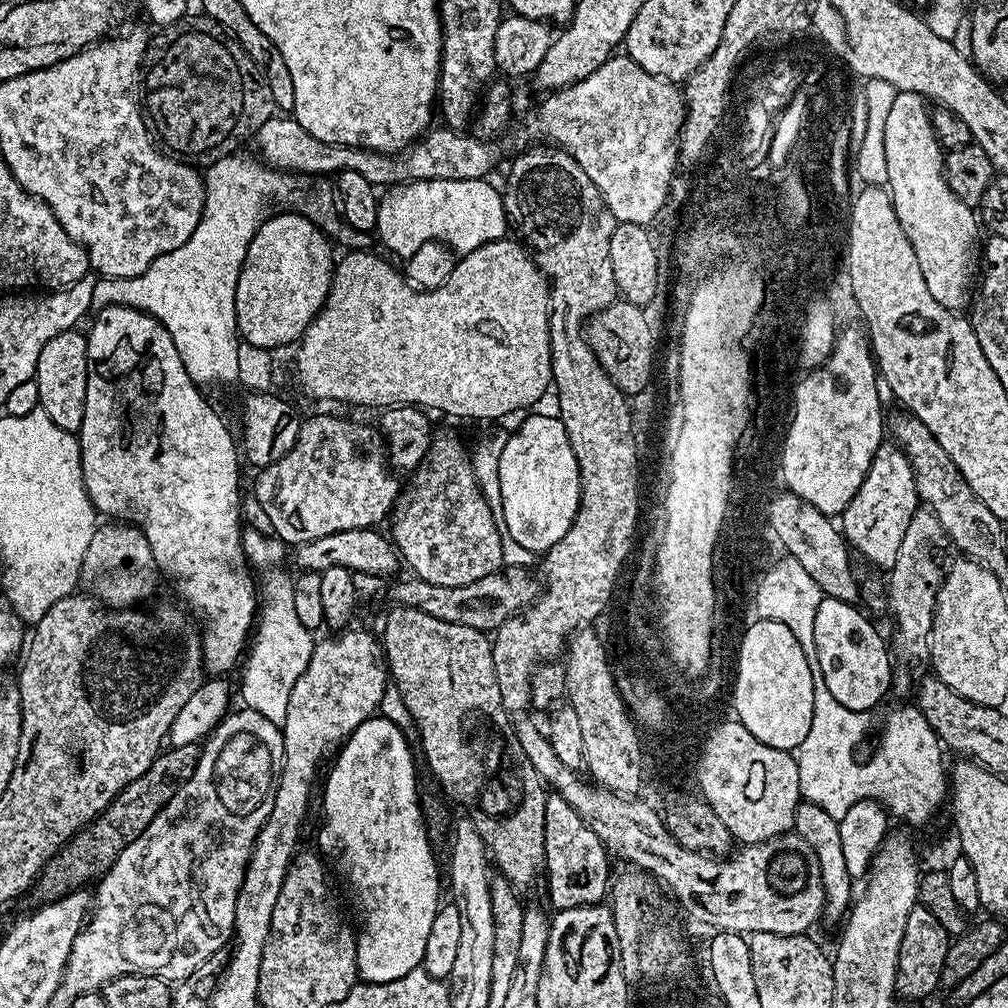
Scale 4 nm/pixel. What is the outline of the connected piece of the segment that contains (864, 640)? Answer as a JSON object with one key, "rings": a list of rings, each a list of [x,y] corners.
{"rings":[[[825,598],[820,601],[818,615],[814,618],[815,667],[820,671],[822,678],[826,682],[826,690],[830,690],[830,694],[839,704],[857,710],[872,710],[872,707],[884,695],[889,695],[892,687],[894,660],[890,655],[889,645],[887,648],[880,641],[879,630],[856,607],[855,603],[847,604],[841,600],[831,598]]]}

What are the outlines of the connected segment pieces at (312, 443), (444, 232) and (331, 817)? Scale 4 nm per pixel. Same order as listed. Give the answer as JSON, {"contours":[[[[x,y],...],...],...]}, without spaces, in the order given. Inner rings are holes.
{"contours":[[[[312,416],[309,420],[308,417],[301,419],[298,438],[294,442],[292,449],[282,458],[278,458],[278,462],[259,469],[255,475],[256,488],[254,488],[254,494],[258,498],[258,506],[262,506],[262,510],[266,510],[266,514],[270,518],[272,532],[279,536],[288,546],[299,546],[314,542],[315,539],[325,538],[327,535],[340,531],[354,530],[355,528],[375,529],[379,525],[379,520],[384,515],[385,519],[395,509],[397,499],[402,492],[402,484],[395,480],[397,477],[389,465],[389,452],[386,447],[385,437],[376,428],[374,430],[368,424],[359,424],[356,420],[339,420],[336,416]]],[[[487,179],[470,181],[413,180],[389,187],[383,193],[375,235],[396,256],[412,256],[423,243],[440,241],[453,253],[478,250],[484,244],[505,239],[509,231],[504,197]]],[[[373,714],[368,717],[368,719],[363,720],[362,723],[358,725],[349,735],[347,740],[340,745],[338,751],[335,753],[334,759],[331,761],[332,769],[327,772],[322,780],[322,788],[324,784],[324,825],[320,828],[320,845],[318,845],[318,851],[325,861],[329,865],[332,864],[336,867],[336,872],[338,875],[344,879],[344,884],[346,887],[352,891],[352,900],[356,903],[356,908],[360,911],[360,928],[358,924],[358,931],[356,932],[356,971],[358,973],[359,979],[365,984],[385,984],[386,982],[394,982],[398,978],[406,978],[406,974],[410,974],[410,970],[421,967],[424,962],[424,955],[426,954],[426,938],[430,934],[430,925],[434,923],[434,914],[436,913],[437,908],[440,907],[442,903],[442,897],[440,897],[440,880],[442,884],[442,872],[436,869],[436,856],[432,851],[434,851],[434,845],[431,840],[428,839],[428,829],[424,827],[424,813],[422,811],[422,796],[419,796],[416,793],[416,764],[412,761],[412,748],[408,745],[408,740],[404,737],[404,732],[395,724],[392,720],[387,720],[386,717],[380,716],[381,714]]]]}

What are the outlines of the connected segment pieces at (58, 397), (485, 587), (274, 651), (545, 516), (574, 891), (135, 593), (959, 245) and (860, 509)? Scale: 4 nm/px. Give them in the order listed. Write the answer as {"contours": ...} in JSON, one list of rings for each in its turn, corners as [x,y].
{"contours":[[[[71,330],[50,338],[38,356],[34,377],[40,407],[46,410],[46,414],[50,414],[54,426],[73,434],[79,433],[82,418],[86,414],[87,345],[88,337],[80,330]]],[[[501,566],[498,571],[486,574],[484,578],[469,585],[446,586],[434,585],[417,578],[400,580],[392,588],[392,596],[397,605],[406,608],[417,608],[434,618],[442,618],[446,622],[454,622],[462,626],[470,626],[485,634],[495,633],[516,612],[522,612],[529,604],[533,604],[542,591],[539,579],[531,576],[527,567]]],[[[272,572],[258,580],[258,600],[262,605],[262,611],[258,616],[258,629],[255,631],[254,641],[242,666],[244,677],[240,680],[243,707],[254,710],[262,714],[262,718],[270,718],[270,722],[281,726],[286,722],[290,690],[294,690],[294,682],[302,678],[302,670],[306,670],[314,647],[313,629],[302,626],[298,610],[294,610],[295,585],[293,573],[288,572]]],[[[525,415],[520,425],[509,435],[505,450],[498,465],[498,477],[501,479],[502,510],[505,514],[505,530],[509,536],[535,554],[547,552],[570,526],[576,517],[580,501],[580,471],[574,458],[574,450],[570,446],[570,438],[566,434],[566,426],[559,415],[528,416]]],[[[558,794],[549,795],[544,819],[544,872],[548,876],[548,900],[553,909],[586,908],[601,903],[610,885],[608,859],[604,843],[570,802]]],[[[104,522],[97,525],[82,565],[84,575],[92,580],[95,595],[105,605],[119,609],[143,605],[156,588],[158,569],[149,540],[136,525],[126,522]]],[[[897,91],[894,102],[891,103],[890,114],[887,115],[885,152],[888,171],[886,187],[892,194],[892,205],[898,214],[898,222],[910,246],[914,246],[914,258],[918,258],[922,278],[926,278],[926,290],[930,290],[930,295],[951,312],[963,313],[974,299],[974,285],[982,268],[982,224],[973,205],[962,202],[962,198],[954,194],[945,179],[946,152],[932,128],[929,101],[920,93]]],[[[895,442],[881,443],[858,494],[854,494],[850,506],[842,513],[844,539],[870,563],[891,570],[898,558],[898,549],[902,547],[906,526],[910,526],[910,518],[914,518],[917,507],[915,472],[906,453]]]]}

